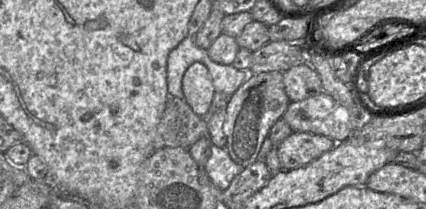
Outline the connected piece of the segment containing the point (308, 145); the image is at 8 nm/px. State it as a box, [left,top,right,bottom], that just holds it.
[276,131,336,171]

